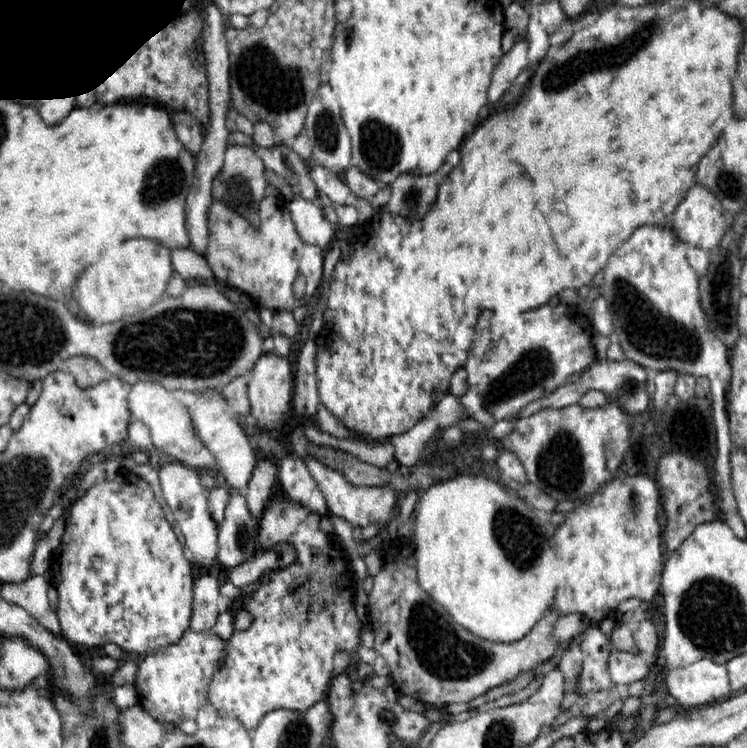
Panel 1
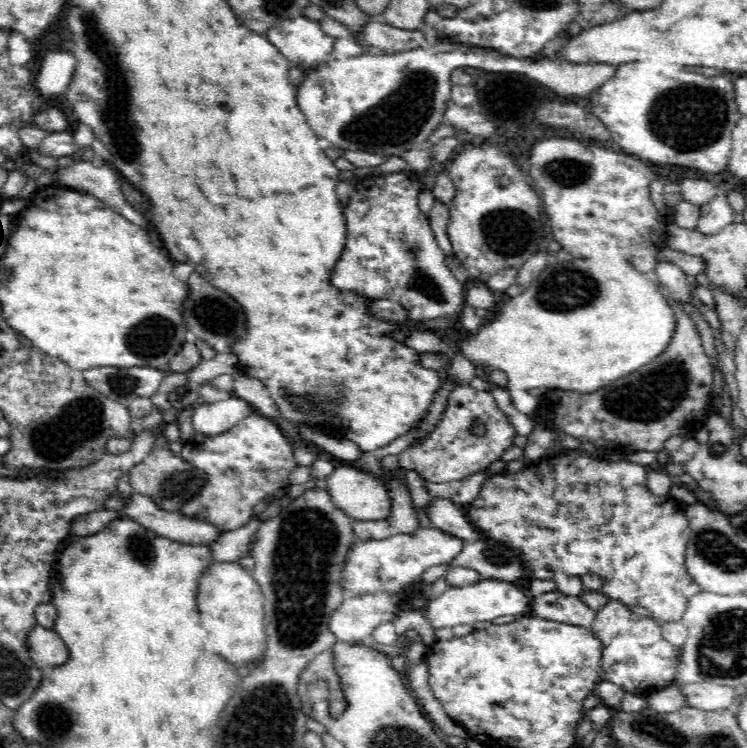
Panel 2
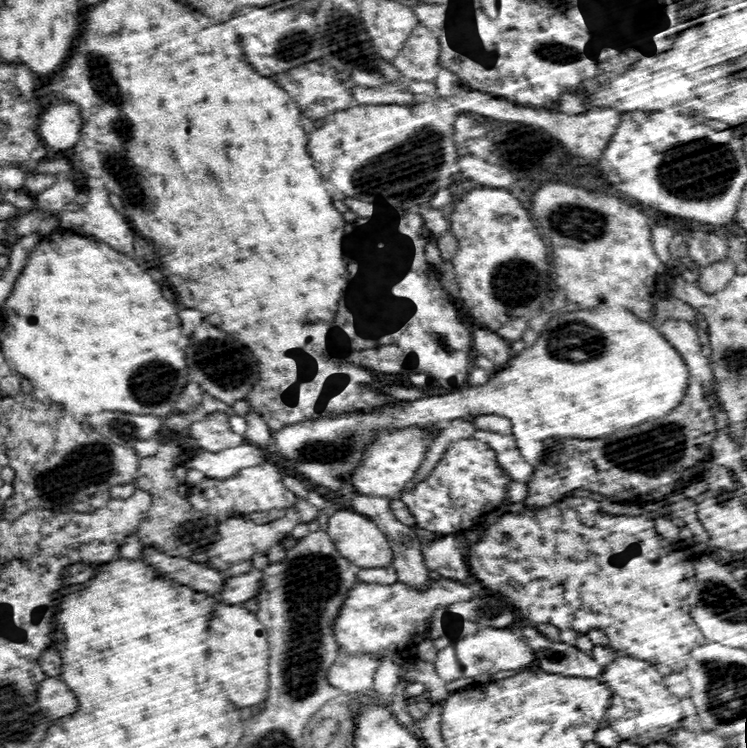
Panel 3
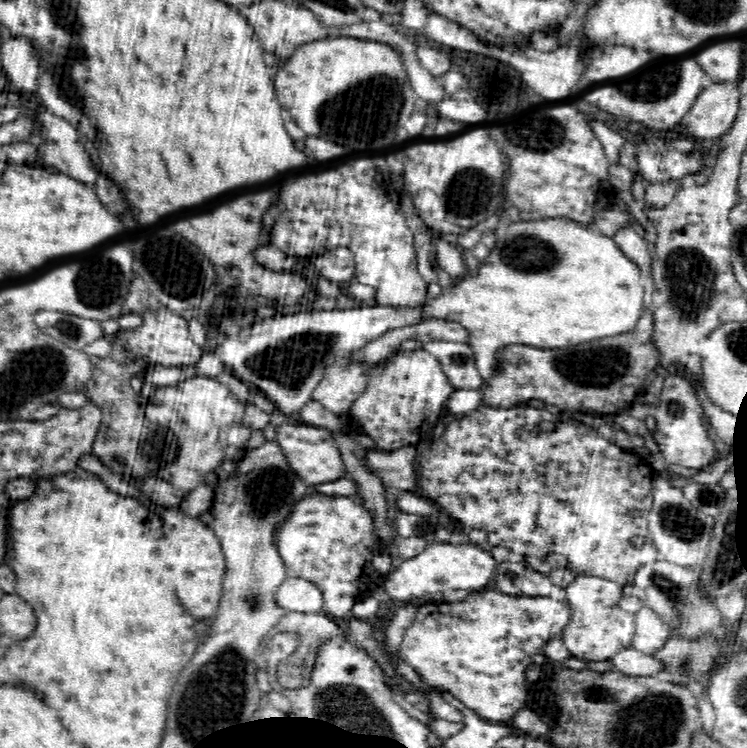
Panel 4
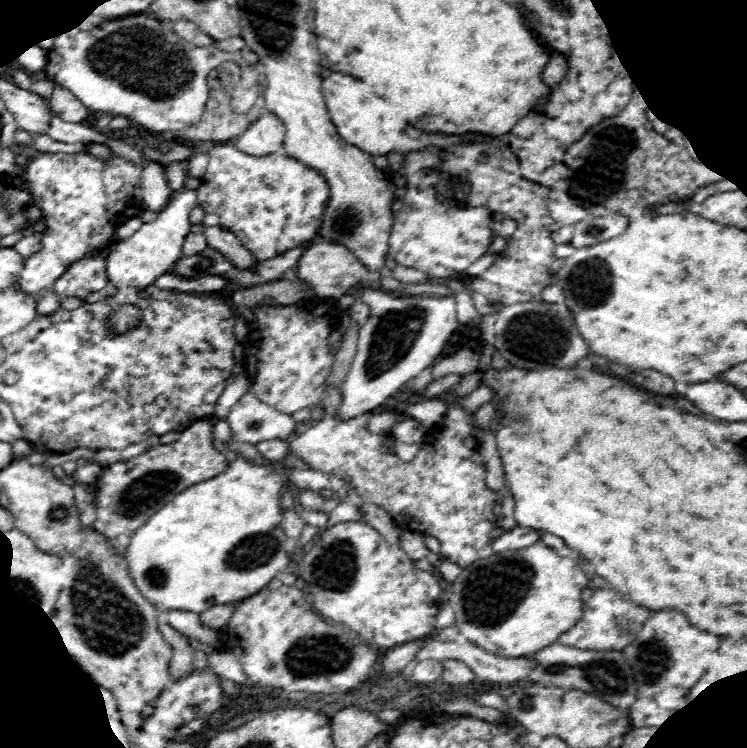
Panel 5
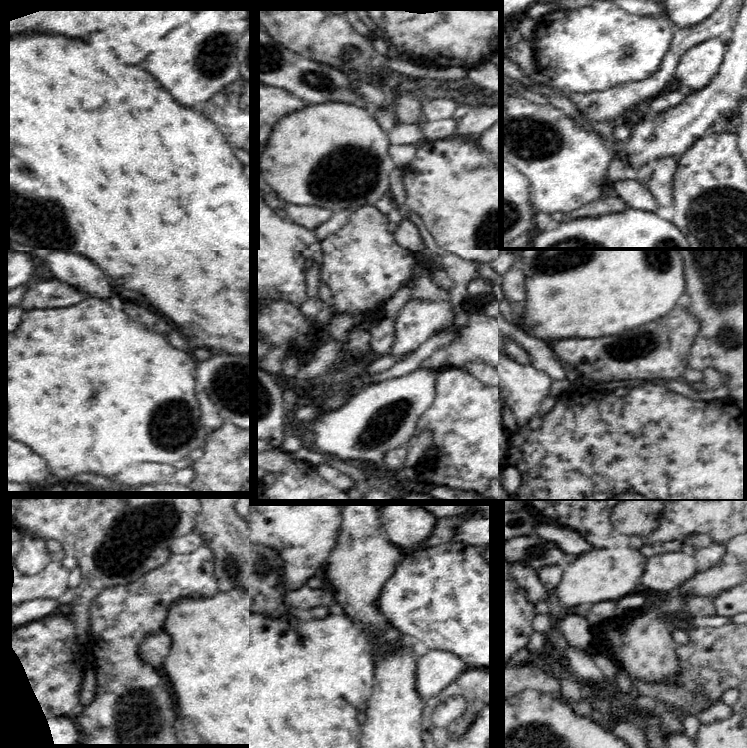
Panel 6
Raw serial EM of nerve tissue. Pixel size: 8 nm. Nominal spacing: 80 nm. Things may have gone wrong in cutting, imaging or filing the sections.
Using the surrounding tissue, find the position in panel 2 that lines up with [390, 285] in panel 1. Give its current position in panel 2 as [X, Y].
[294, 359]

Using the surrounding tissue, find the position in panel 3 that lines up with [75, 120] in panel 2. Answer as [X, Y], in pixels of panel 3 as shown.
[83, 167]

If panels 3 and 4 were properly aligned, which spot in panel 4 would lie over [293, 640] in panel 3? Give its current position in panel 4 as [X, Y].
[246, 557]

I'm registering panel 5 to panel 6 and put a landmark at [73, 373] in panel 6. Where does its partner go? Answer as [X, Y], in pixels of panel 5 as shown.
[702, 309]

